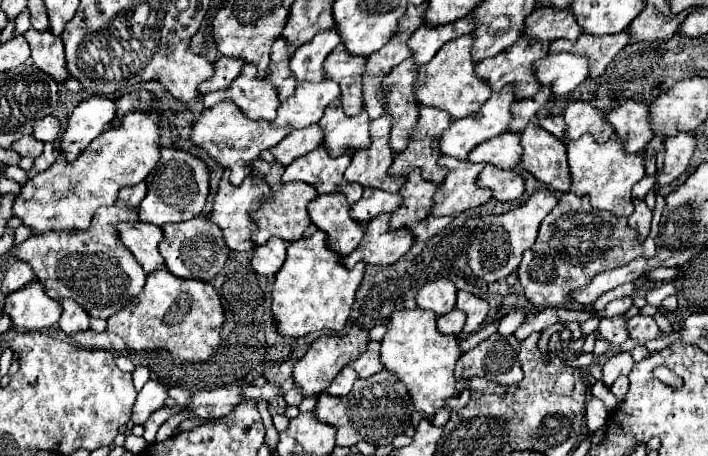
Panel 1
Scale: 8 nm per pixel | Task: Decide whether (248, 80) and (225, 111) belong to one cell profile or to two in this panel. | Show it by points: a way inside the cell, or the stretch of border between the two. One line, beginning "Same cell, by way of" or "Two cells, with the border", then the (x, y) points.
Two cells, with the border (206, 109), (213, 108), (220, 102), (231, 100), (247, 115)

